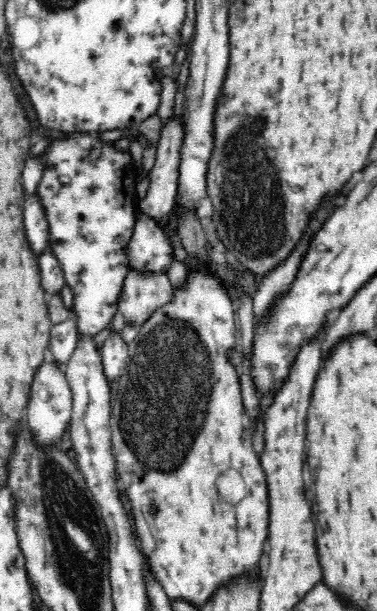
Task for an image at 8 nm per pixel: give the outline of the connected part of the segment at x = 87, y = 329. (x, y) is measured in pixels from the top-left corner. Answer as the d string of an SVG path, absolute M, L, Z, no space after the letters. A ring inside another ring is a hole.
M99 132L71 133L55 139L45 149L45 171L39 183L39 200L43 203L49 222L49 248L63 266L65 283L72 289L72 315L77 316L77 337L93 338L103 329L111 329L111 321L118 311L118 297L125 276L131 270L126 248L135 229L135 217L141 201L137 196L137 174L130 153L117 151L112 142L99 142Z

